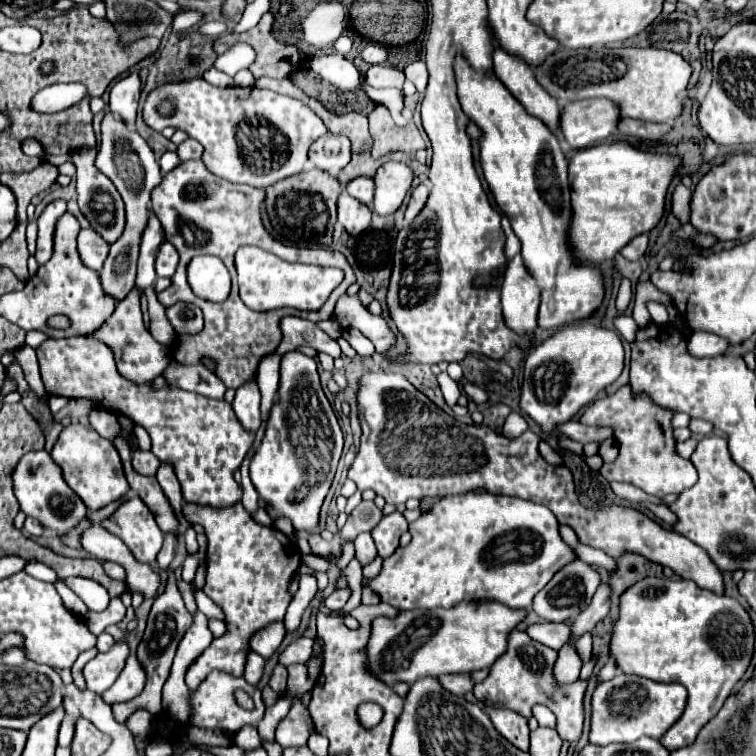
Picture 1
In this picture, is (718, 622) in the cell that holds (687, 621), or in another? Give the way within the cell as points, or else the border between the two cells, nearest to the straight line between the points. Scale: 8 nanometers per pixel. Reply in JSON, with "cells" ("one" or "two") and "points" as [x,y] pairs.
{"cells":"one","points":[[703,629]]}

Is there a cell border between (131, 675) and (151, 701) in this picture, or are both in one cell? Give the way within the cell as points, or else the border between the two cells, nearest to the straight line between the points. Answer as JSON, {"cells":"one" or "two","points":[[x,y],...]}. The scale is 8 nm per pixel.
{"cells":"two","points":[[112,706],[112,704],[118,702],[130,701],[143,690],[143,687],[146,683],[146,676],[144,676],[143,668],[140,668],[139,661]]}

